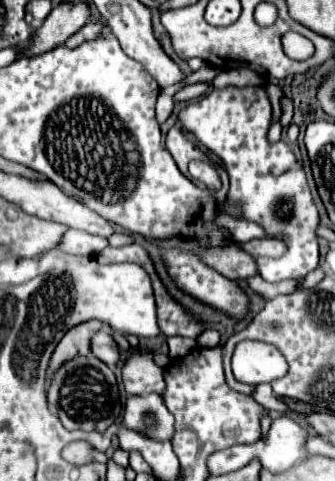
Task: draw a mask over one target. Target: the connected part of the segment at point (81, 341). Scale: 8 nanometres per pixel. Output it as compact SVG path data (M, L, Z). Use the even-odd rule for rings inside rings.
M87 320L81 322L79 326L73 326L71 330L67 330L67 334L61 338L61 342L57 344L53 356L51 356L51 364L49 364L49 374L55 372L55 368L59 368L65 358L73 358L75 354L89 354L89 344L91 344L91 334L95 330L99 330L103 324L99 320Z

